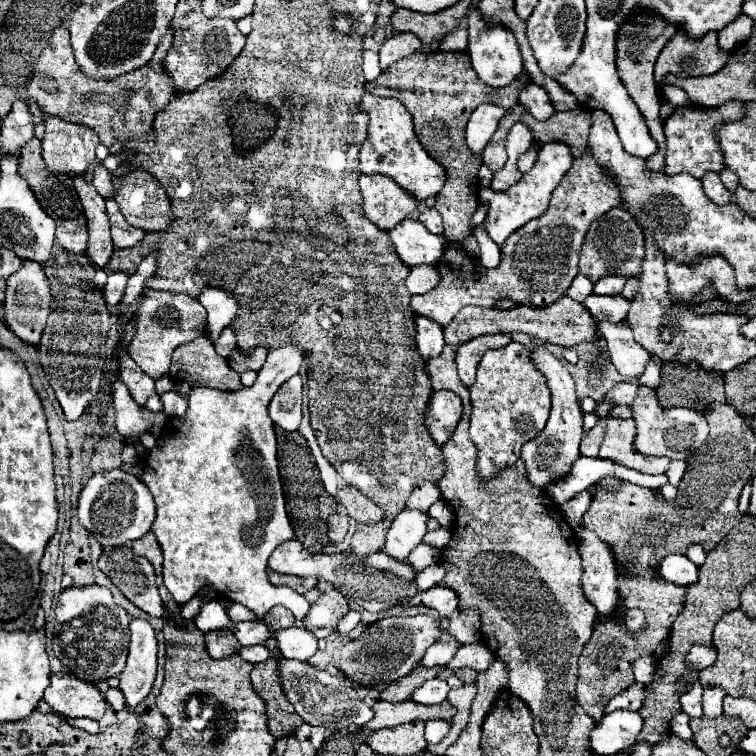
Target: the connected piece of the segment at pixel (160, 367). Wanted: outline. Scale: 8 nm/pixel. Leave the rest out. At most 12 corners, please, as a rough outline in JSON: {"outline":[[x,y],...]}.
{"outline":[[144,290],[128,354],[150,378],[204,334],[190,296]]}

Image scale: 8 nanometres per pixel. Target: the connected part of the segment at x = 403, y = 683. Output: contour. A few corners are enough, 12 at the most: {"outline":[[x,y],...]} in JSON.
{"outline":[[414,668],[392,682],[380,700],[404,702],[426,680],[438,676],[438,668]]}

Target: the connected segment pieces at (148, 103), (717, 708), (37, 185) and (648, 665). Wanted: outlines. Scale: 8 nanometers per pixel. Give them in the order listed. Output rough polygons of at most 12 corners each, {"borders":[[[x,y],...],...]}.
{"borders":[[[74,60],[38,64],[26,98],[90,126],[104,146],[148,134],[176,98],[162,66],[86,78]],[[704,688],[702,698],[704,716],[722,714],[722,688]],[[38,138],[18,174],[56,220],[58,244],[84,254],[86,220],[72,178],[46,168]],[[644,656],[634,662],[634,680],[642,686],[652,682],[656,660]]]}

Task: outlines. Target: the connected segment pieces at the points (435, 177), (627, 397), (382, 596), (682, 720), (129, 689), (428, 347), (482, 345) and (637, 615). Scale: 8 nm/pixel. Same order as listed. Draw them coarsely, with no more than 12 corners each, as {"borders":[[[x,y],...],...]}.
{"borders":[[[364,94],[362,174],[386,174],[420,202],[446,170],[396,98]],[[616,384],[604,394],[612,404],[630,406],[638,386]],[[280,544],[268,566],[320,576],[370,612],[410,600],[416,570],[384,552],[312,556]],[[676,714],[670,728],[680,740],[692,742],[692,730],[688,726],[690,716]],[[130,622],[130,652],[118,674],[128,708],[138,706],[156,676],[156,634]],[[416,318],[416,342],[424,360],[444,348],[442,326]],[[510,334],[476,336],[458,348],[460,380],[472,386],[486,350],[504,348]],[[628,610],[624,624],[636,632],[644,626],[640,610]]]}

